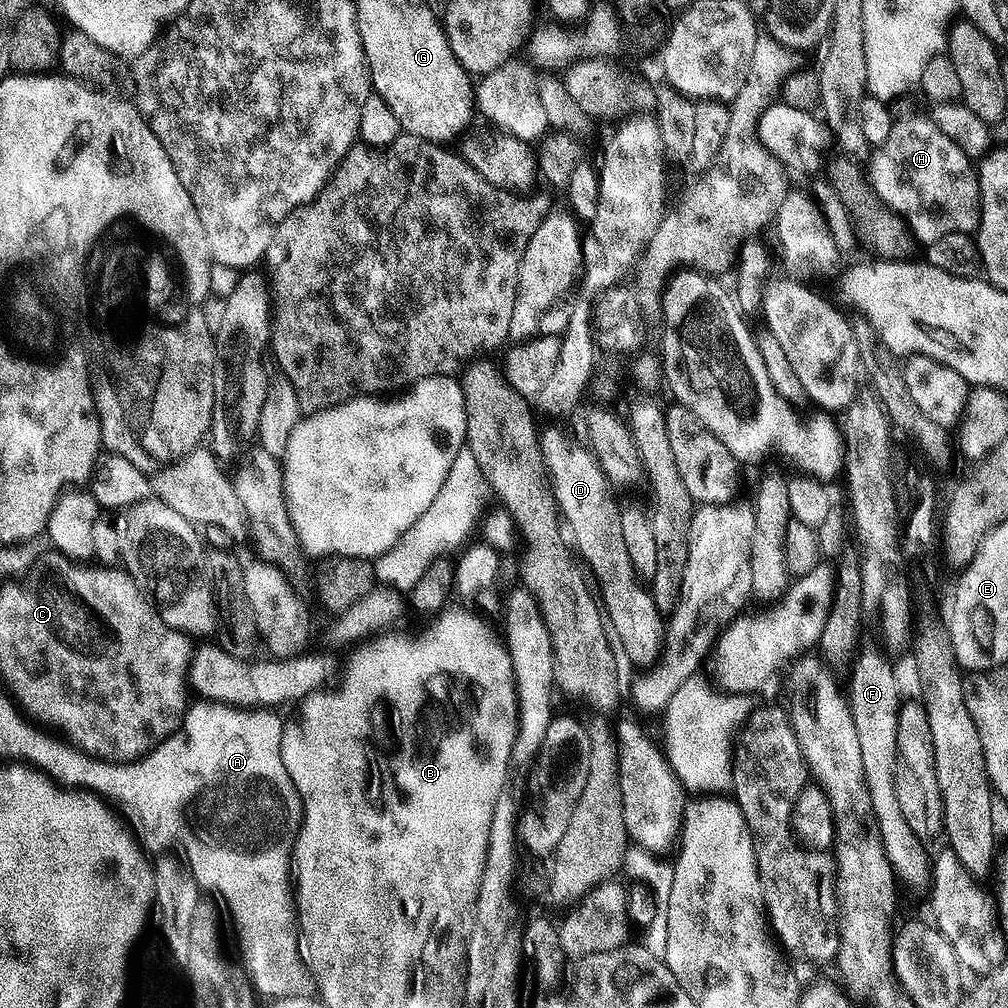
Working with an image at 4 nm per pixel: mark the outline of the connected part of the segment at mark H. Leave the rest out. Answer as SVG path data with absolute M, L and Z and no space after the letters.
M931 115L904 116L901 120L891 121L887 136L883 141L875 145L872 157L866 166L866 178L876 193L877 198L887 208L892 208L904 217L904 223L908 231L912 233L921 245L932 244L942 234L954 234L955 232L975 233L980 220L980 188L978 172L973 161L942 130L933 122Z

